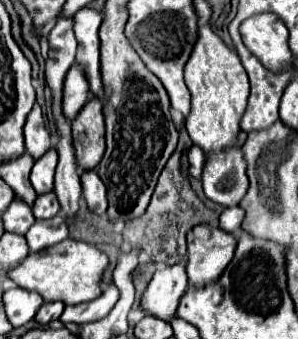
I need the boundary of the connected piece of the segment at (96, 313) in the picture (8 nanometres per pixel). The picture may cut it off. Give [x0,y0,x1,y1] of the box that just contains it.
[59,285,117,323]

